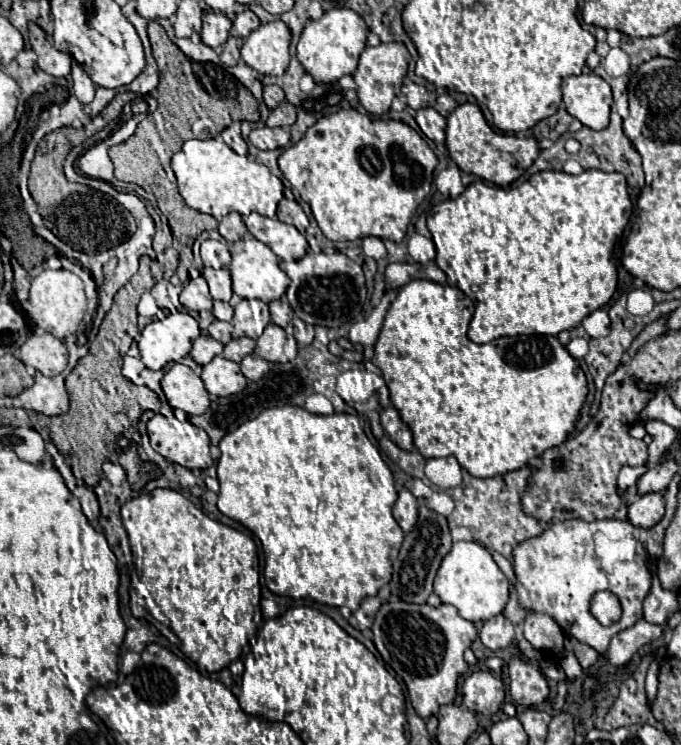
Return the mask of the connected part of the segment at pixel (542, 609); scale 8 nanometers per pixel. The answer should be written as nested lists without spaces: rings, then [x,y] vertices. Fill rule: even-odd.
[[[582,519],[552,521],[542,531],[542,535],[526,539],[514,547],[512,567],[518,579],[516,591],[522,609],[550,615],[560,625],[562,633],[594,647],[598,653],[606,653],[610,639],[616,633],[632,627],[642,619],[642,601],[650,589],[652,577],[646,567],[646,549],[642,545],[638,545],[636,559],[628,563],[628,567],[620,567],[620,571],[612,573],[604,571],[600,559],[594,553],[596,531],[598,523],[588,523]],[[598,589],[608,589],[620,599],[624,613],[616,625],[602,627],[590,613],[590,599]]]

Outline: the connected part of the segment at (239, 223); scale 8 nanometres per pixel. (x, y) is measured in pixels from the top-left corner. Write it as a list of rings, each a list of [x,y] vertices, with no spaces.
[[[232,211],[226,217],[222,217],[218,231],[228,243],[234,243],[234,241],[238,241],[238,239],[242,239],[246,235],[246,225],[244,225],[240,213]]]

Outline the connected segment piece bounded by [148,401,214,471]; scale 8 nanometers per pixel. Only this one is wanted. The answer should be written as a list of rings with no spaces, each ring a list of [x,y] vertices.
[[[168,401],[166,411],[163,409],[158,414],[154,415],[148,421],[148,437],[150,437],[150,445],[154,451],[158,451],[162,457],[166,457],[172,463],[178,463],[186,469],[208,469],[212,467],[212,455],[210,455],[210,439],[206,435],[206,431],[202,431],[200,427],[192,425],[189,420],[180,422],[174,415],[175,409],[170,407]]]

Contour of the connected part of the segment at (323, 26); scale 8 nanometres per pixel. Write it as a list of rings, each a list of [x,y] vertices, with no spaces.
[[[350,9],[326,11],[320,19],[310,19],[296,45],[298,61],[314,77],[316,83],[338,81],[342,75],[352,75],[358,67],[358,57],[366,47],[368,27],[364,19]]]

